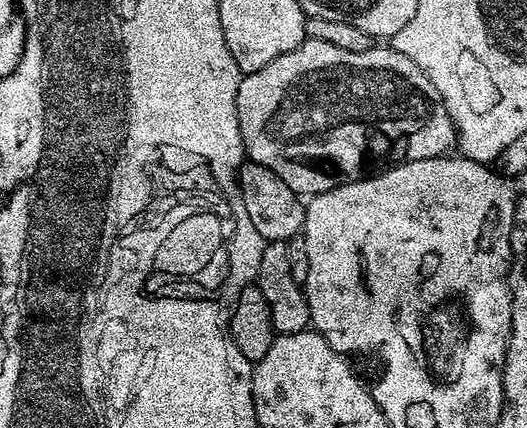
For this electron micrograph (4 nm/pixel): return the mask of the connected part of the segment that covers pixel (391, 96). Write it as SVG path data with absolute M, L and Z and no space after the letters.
M305 38L291 53L283 53L283 57L275 57L263 69L255 69L242 74L241 84L235 97L235 109L239 119L239 133L243 137L245 154L251 162L265 165L283 179L300 197L312 197L321 195L324 191L330 191L338 187L340 183L363 179L370 175L376 175L398 163L410 163L420 159L439 159L446 154L445 151L455 143L453 122L427 73L411 61L411 57L403 57L403 53L396 51L392 45L374 45L367 48L363 53L351 53L347 49L338 49L336 45L330 45L327 41L315 41Z

